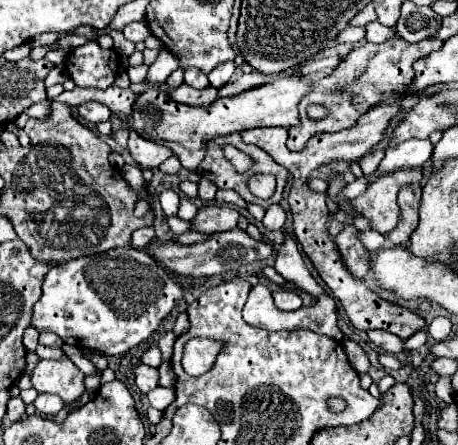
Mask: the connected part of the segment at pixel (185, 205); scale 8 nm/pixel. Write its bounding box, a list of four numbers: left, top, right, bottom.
[178,198,196,220]

